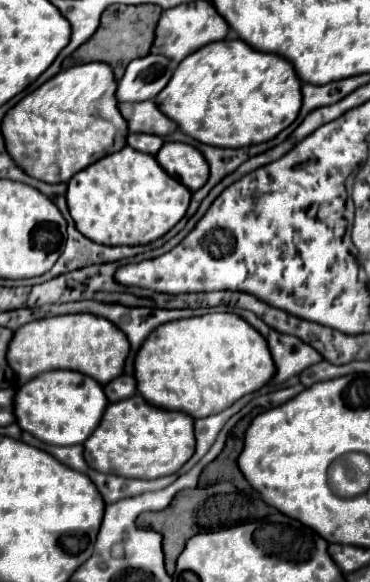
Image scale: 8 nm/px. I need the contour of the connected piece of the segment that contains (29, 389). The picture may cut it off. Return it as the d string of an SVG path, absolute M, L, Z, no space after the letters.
M46 371L16 387L16 423L48 445L78 445L98 427L108 399L102 385L76 371Z

